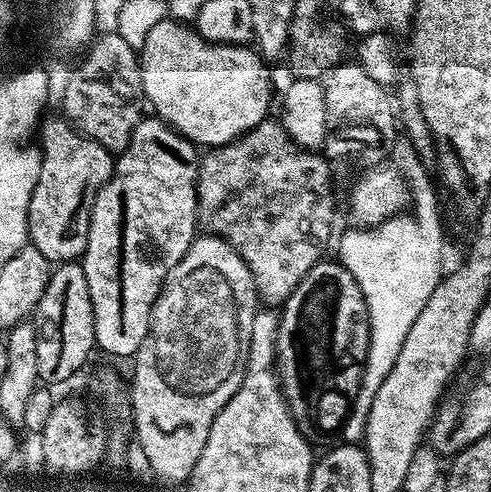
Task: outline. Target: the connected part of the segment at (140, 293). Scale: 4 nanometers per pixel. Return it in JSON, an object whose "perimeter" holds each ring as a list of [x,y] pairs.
{"perimeter":[[[142,118],[139,126],[135,126],[135,134],[124,152],[115,160],[115,171],[108,184],[97,193],[97,199],[93,201],[93,213],[89,219],[89,237],[83,263],[87,274],[87,290],[91,290],[91,306],[95,310],[95,334],[97,335],[96,347],[101,348],[109,356],[126,356],[132,358],[137,355],[139,346],[149,329],[149,315],[153,313],[153,303],[157,301],[157,295],[161,292],[163,282],[167,274],[187,254],[187,250],[193,245],[193,241],[199,232],[197,222],[197,165],[199,152],[195,145],[183,137],[169,124],[158,118]]]}

